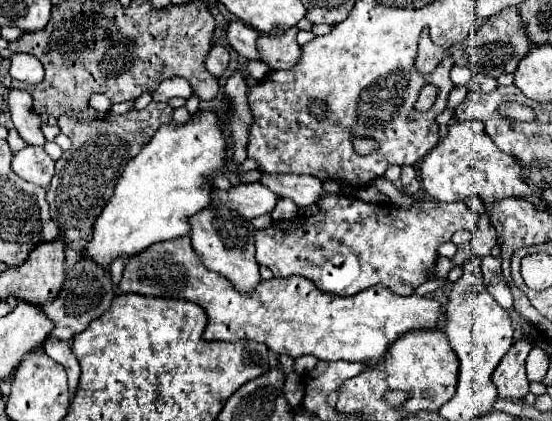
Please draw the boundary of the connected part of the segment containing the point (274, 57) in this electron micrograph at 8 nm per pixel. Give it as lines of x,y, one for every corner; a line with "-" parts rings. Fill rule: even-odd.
292,27
288,33
280,37
260,35
258,39
258,51
260,59
274,71
278,69
292,69
296,61
300,61
300,45
296,43
298,29

